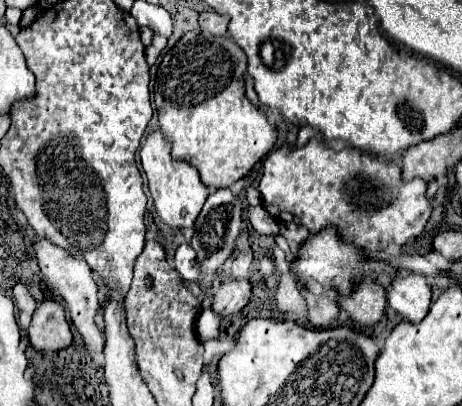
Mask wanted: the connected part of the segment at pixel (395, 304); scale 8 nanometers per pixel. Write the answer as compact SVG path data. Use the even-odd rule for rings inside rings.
M412 272L408 276L398 276L392 280L392 290L388 292L388 306L400 312L406 320L420 322L430 308L432 290L426 284L426 276Z

